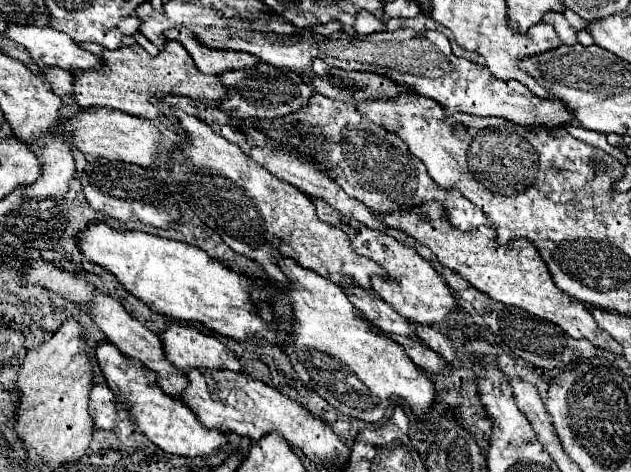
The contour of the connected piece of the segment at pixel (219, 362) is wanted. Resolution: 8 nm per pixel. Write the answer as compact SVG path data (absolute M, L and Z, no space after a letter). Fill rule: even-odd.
M171 325L163 335L163 349L167 359L181 371L199 369L209 379L209 371L229 369L241 373L241 363L219 339L201 333L193 325Z

